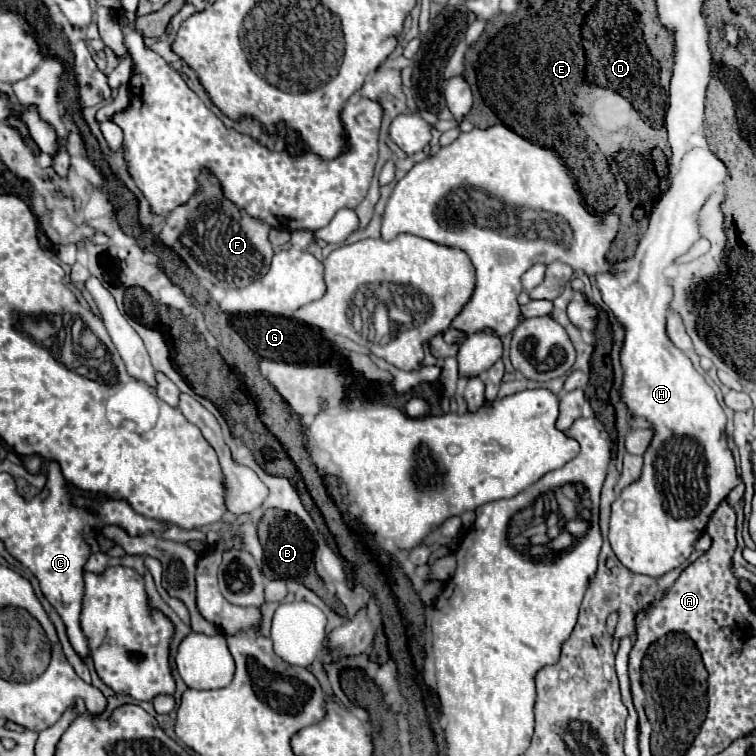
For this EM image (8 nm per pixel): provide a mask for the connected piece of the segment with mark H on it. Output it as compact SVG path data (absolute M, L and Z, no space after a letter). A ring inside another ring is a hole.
M708 147L690 149L682 157L680 169L672 177L670 187L662 193L660 201L656 203L650 215L650 225L642 241L638 243L634 257L614 263L612 273L596 275L604 303L626 329L626 341L620 353L624 365L622 397L634 417L644 417L654 425L652 443L644 453L644 471L640 481L628 485L612 503L608 539L618 559L630 571L644 573L650 577L662 577L690 557L698 537L704 533L704 527L716 511L718 503L738 483L734 457L726 443L726 415L720 403L716 401L714 389L694 369L692 361L670 341L666 331L666 315L672 303L672 283L664 275L664 269L674 265L676 259L688 253L688 249L700 239L700 211L712 193L722 193L722 196L725 196L726 179L728 167L716 153L712 153Z

